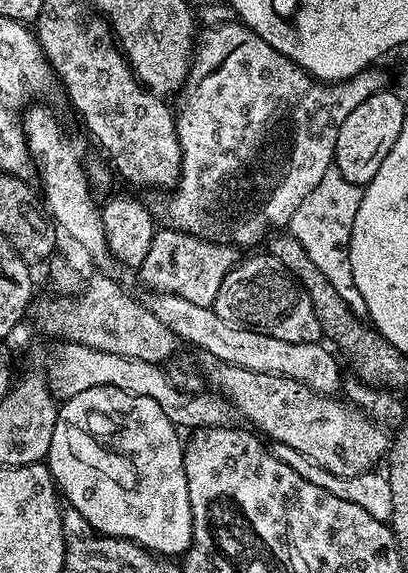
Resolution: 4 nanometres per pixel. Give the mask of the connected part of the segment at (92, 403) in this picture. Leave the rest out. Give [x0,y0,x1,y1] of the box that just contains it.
[45,386,193,556]

